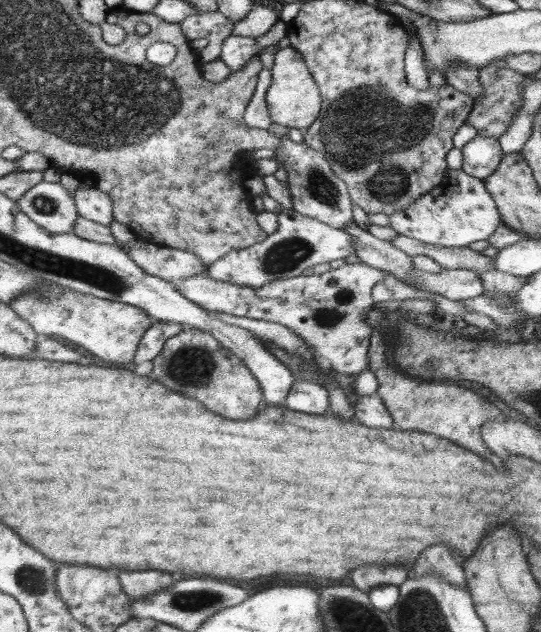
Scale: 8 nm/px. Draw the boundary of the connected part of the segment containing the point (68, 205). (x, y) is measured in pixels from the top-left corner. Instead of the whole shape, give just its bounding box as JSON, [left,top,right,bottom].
[17,182,79,234]

